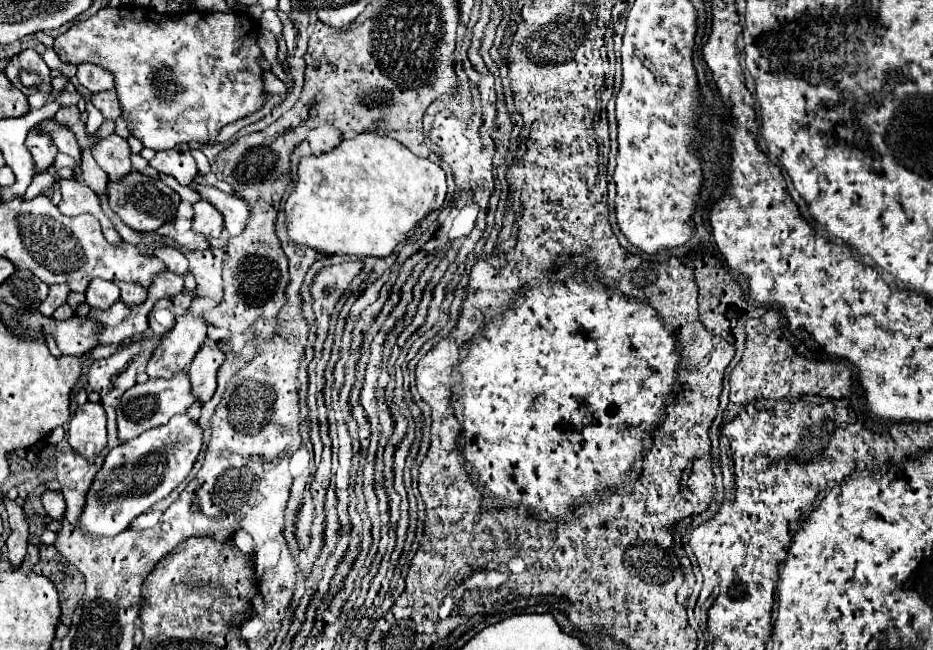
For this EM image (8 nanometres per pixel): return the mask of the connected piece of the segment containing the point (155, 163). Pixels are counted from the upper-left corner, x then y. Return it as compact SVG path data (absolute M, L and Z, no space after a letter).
M177 143L171 149L157 151L155 157L149 161L149 165L161 173L175 177L181 185L191 183L197 175L197 165L195 159L191 157L187 143Z

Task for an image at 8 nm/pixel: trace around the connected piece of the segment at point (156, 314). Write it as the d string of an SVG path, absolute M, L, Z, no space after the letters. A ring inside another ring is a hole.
M159 299L149 315L149 329L155 335L165 335L175 325L175 305L171 299Z

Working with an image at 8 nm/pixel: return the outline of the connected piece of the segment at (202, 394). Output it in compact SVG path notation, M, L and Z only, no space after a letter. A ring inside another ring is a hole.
M207 341L191 361L191 367L187 371L191 381L191 393L199 403L205 403L211 399L217 387L217 369L221 367L225 355L219 349L215 341Z

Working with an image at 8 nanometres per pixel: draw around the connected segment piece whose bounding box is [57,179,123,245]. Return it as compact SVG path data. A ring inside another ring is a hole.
M61 179L59 185L61 185L63 199L61 199L61 203L57 207L59 207L59 211L63 215L83 215L83 213L89 213L89 215L93 215L101 223L103 235L107 237L109 243L119 245L123 241L121 235L115 229L115 225L111 223L111 219L103 213L99 197L89 187L79 185L73 179Z

